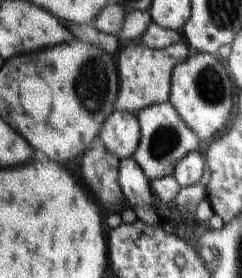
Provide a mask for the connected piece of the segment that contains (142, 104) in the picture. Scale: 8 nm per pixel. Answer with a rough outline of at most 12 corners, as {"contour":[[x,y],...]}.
{"contour":[[183,40],[117,55],[115,109],[138,115],[168,103],[174,69],[190,57]]}

